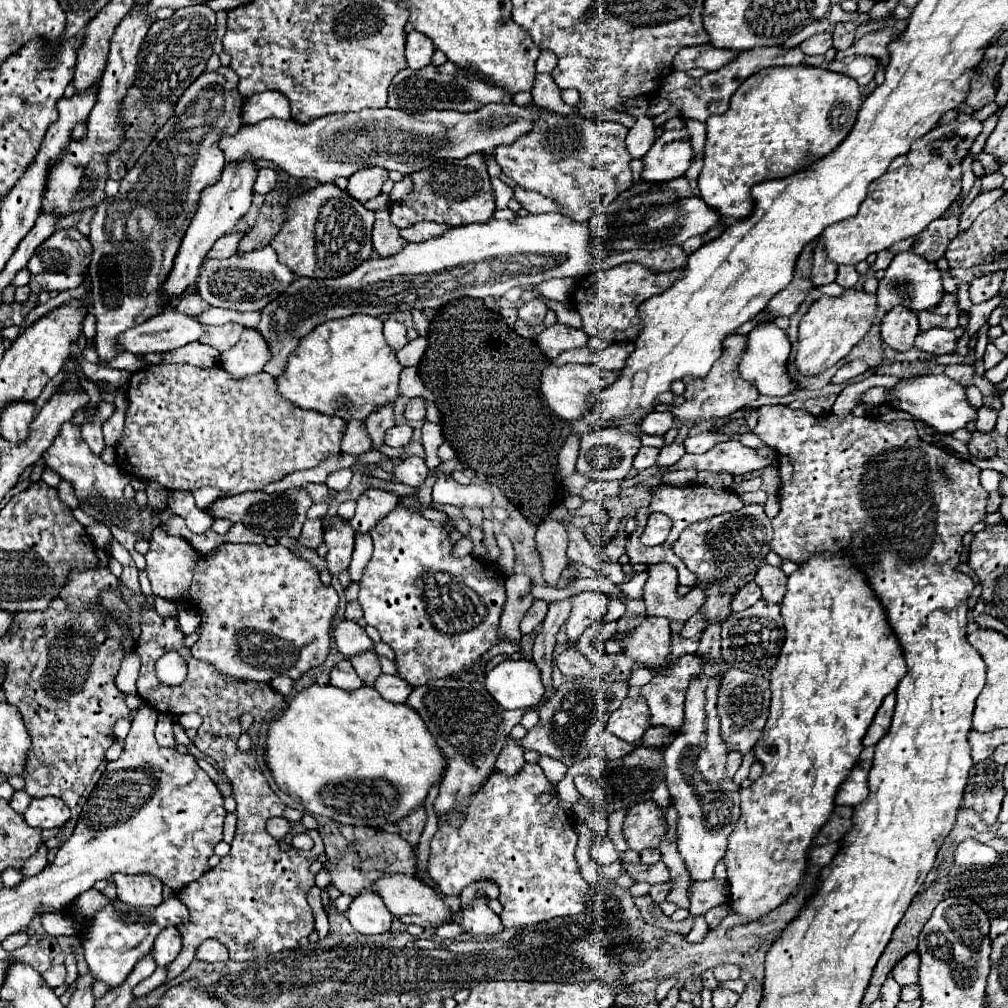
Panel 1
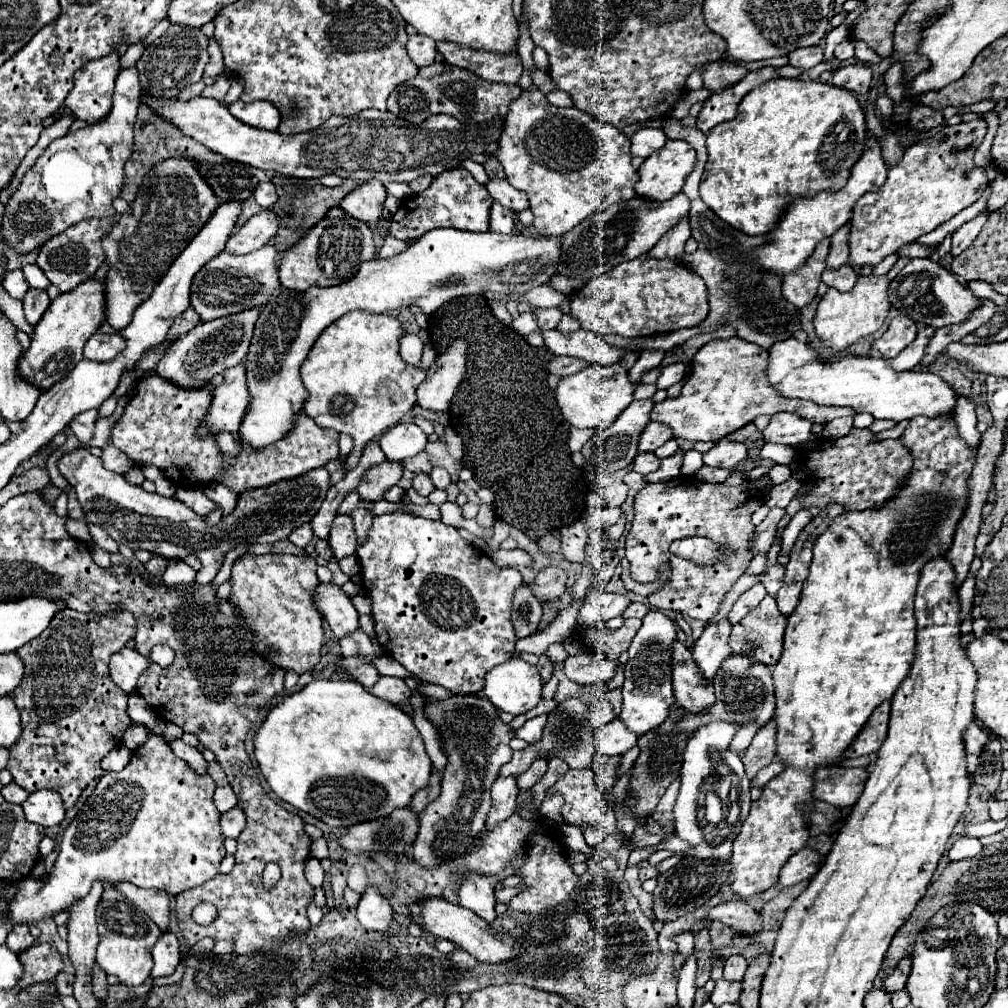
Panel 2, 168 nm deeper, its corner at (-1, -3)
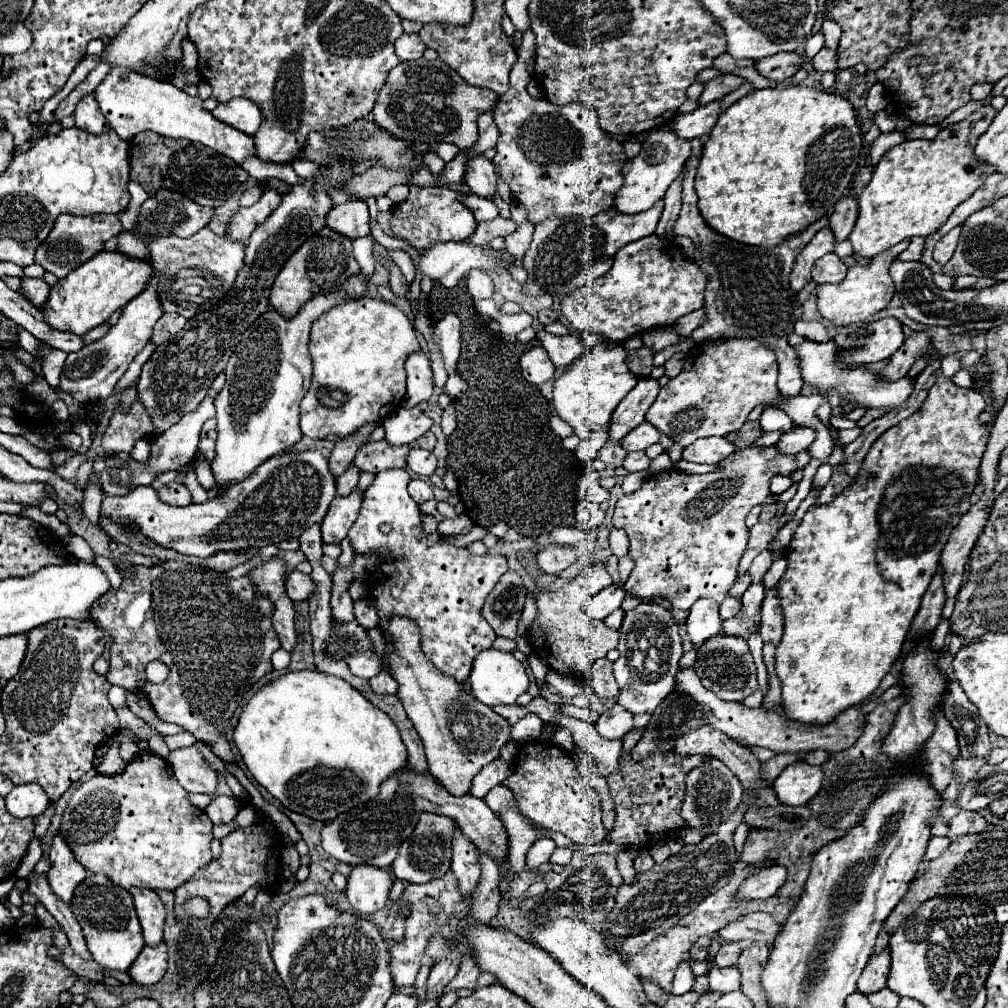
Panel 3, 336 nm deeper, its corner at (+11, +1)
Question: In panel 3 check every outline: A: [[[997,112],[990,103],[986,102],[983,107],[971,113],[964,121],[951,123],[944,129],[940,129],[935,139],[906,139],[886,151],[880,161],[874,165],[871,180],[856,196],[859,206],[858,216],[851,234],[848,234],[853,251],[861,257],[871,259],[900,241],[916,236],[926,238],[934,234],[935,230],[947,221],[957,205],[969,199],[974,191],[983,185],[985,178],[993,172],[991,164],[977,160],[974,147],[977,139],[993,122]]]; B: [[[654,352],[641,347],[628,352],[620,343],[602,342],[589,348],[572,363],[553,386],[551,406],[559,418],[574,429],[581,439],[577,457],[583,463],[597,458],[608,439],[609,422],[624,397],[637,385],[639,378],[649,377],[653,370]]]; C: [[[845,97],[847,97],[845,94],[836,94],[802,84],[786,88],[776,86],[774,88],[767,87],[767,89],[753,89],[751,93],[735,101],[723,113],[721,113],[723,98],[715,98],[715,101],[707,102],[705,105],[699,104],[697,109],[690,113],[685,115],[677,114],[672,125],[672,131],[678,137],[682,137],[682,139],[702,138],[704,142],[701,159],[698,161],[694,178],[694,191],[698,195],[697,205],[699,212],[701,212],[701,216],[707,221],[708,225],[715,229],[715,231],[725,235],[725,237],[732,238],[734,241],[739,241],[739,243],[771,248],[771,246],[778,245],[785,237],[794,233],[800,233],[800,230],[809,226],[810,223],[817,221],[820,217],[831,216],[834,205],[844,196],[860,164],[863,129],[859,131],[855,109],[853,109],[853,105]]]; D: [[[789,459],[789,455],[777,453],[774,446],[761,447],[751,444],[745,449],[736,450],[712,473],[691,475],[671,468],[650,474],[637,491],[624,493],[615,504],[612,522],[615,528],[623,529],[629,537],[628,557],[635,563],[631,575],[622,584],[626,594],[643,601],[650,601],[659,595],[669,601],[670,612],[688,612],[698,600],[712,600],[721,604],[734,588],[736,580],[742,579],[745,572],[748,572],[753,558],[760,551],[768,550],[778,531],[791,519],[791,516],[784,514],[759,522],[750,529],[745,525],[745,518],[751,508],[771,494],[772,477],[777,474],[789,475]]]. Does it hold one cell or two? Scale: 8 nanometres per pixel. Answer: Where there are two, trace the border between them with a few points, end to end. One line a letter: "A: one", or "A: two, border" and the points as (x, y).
A: one
B: two, border (628, 352), (624, 362), (638, 378)
C: two, border (721, 113), (713, 126), (704, 139)
D: two, border (748, 529), (746, 547), (738, 560), (736, 568), (735, 576), (737, 578)

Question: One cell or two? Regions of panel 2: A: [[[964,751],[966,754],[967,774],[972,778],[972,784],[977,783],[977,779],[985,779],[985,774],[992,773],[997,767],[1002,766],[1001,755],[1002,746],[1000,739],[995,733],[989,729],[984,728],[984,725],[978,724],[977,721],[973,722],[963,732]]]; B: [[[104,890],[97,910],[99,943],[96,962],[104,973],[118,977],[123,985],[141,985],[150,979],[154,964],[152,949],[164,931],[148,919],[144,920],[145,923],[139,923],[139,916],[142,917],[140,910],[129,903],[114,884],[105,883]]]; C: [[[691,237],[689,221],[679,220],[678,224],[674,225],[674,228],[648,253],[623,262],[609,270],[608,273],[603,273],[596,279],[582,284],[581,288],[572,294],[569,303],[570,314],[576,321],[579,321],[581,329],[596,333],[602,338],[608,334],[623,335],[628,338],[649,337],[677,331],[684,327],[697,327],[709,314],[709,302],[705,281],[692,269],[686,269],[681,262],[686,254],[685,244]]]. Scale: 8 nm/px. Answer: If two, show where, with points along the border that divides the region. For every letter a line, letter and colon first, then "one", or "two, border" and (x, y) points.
A: two, border (979, 724), (978, 726), (989, 738), (982, 746), (971, 777)
B: one
C: two, border (647, 255), (653, 256), (656, 259), (680, 261)

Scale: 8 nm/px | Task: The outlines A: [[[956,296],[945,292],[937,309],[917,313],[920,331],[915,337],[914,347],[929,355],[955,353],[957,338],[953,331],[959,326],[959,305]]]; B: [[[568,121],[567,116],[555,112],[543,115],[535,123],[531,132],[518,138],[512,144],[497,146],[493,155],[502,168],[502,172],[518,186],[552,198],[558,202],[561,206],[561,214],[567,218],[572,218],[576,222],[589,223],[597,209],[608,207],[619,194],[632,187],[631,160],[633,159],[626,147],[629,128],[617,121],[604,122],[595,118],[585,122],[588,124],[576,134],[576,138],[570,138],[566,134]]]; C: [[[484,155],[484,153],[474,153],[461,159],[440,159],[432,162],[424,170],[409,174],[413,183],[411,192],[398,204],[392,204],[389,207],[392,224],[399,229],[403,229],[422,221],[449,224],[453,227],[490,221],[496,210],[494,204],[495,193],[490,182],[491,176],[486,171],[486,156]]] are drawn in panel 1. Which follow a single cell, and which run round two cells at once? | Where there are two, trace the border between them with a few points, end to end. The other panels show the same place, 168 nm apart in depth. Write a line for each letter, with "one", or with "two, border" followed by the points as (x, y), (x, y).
A: two, border (953, 330), (935, 325), (920, 331)
B: one
C: one

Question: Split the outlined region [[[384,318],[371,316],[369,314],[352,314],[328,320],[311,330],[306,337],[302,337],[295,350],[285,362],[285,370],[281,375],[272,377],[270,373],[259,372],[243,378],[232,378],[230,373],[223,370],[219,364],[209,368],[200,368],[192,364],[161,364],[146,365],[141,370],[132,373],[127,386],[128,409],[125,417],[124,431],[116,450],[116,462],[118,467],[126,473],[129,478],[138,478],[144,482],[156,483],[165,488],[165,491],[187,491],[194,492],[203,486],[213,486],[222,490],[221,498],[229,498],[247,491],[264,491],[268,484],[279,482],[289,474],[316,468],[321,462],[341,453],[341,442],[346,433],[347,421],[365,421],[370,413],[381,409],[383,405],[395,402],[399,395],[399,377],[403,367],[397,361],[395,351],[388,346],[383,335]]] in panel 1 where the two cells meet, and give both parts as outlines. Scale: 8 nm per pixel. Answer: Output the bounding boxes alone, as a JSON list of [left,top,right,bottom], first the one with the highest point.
[[274,314,403,421],[116,364,347,498]]

